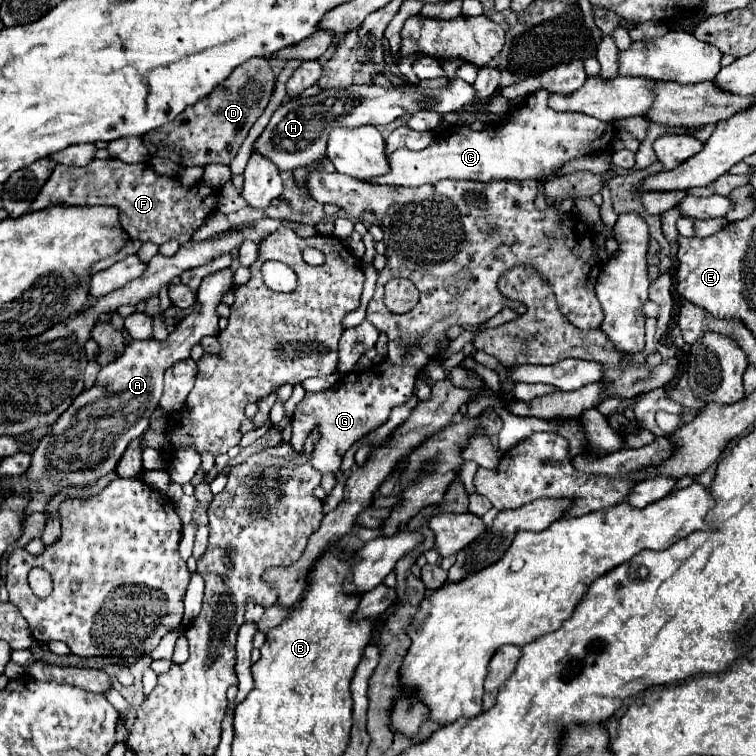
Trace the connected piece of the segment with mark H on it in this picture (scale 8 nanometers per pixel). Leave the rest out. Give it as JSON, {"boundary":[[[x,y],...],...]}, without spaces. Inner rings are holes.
{"boundary":[[[450,79],[448,89],[422,89],[422,91],[402,91],[402,89],[382,89],[378,85],[350,85],[348,89],[328,89],[308,99],[290,99],[282,103],[272,115],[270,123],[262,135],[254,141],[254,153],[264,155],[280,171],[294,171],[300,167],[318,171],[326,159],[326,141],[334,127],[356,129],[362,125],[386,125],[404,113],[416,113],[420,109],[430,109],[438,113],[460,111],[468,101],[474,99],[474,89],[462,79]]]}

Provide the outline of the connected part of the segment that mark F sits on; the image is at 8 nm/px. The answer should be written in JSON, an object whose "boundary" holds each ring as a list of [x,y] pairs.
{"boundary":[[[94,159],[86,167],[56,165],[32,203],[32,211],[52,205],[114,205],[120,209],[120,225],[130,239],[162,245],[170,239],[188,241],[216,209],[216,195],[218,191],[204,183],[182,187],[176,177],[160,177],[148,163],[130,165],[120,159]]]}

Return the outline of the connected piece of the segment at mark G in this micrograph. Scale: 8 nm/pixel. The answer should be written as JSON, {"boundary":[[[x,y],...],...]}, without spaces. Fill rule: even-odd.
{"boundary":[[[320,171],[320,173],[310,173],[310,179],[308,179],[306,187],[310,189],[312,199],[316,199],[318,203],[338,205],[338,207],[344,209],[350,217],[354,217],[354,219],[360,219],[360,217],[362,217],[364,223],[382,227],[384,233],[386,233],[386,237],[390,239],[390,243],[392,243],[392,239],[394,239],[394,245],[388,245],[388,251],[386,251],[386,267],[378,273],[376,291],[374,291],[374,297],[370,299],[368,311],[366,311],[366,319],[368,319],[378,331],[382,331],[382,333],[388,335],[388,357],[386,357],[386,361],[378,367],[378,373],[374,375],[374,379],[362,381],[362,387],[360,387],[360,383],[350,385],[350,387],[344,387],[344,385],[340,383],[340,385],[336,385],[334,389],[326,389],[326,391],[318,391],[318,393],[306,393],[306,397],[296,405],[296,411],[294,411],[294,415],[292,415],[292,439],[290,439],[290,441],[292,441],[294,449],[302,449],[304,437],[306,437],[314,427],[320,427],[322,437],[320,437],[320,441],[318,441],[318,445],[316,445],[316,455],[314,455],[314,465],[316,465],[316,469],[320,469],[320,473],[328,473],[328,471],[336,473],[336,471],[340,469],[340,461],[342,461],[344,453],[346,453],[360,437],[364,437],[366,433],[370,433],[370,431],[378,429],[382,423],[386,423],[386,419],[390,417],[390,411],[392,411],[396,405],[406,403],[406,401],[414,395],[414,383],[416,383],[418,371],[422,371],[424,365],[428,365],[436,355],[440,355],[440,353],[450,345],[450,339],[446,337],[446,331],[448,331],[452,325],[464,325],[464,327],[484,325],[484,323],[490,321],[496,313],[500,313],[504,307],[510,307],[510,309],[514,309],[514,311],[518,311],[518,313],[524,313],[526,305],[522,305],[522,303],[518,303],[518,301],[512,301],[510,297],[504,297],[504,295],[498,291],[498,279],[504,275],[504,271],[510,271],[510,269],[516,267],[516,265],[530,265],[530,267],[534,267],[534,271],[538,273],[538,277],[544,279],[544,281],[548,283],[548,287],[554,291],[556,301],[558,301],[558,309],[568,317],[568,321],[570,321],[572,325],[576,325],[576,327],[580,327],[580,329],[596,329],[596,327],[600,327],[602,313],[600,313],[600,303],[596,301],[594,285],[596,285],[596,277],[598,277],[598,273],[600,273],[600,265],[602,265],[602,263],[600,263],[598,255],[594,253],[594,245],[592,245],[594,237],[592,237],[592,231],[590,231],[584,223],[580,223],[578,219],[572,219],[572,217],[566,217],[564,221],[560,221],[556,207],[550,207],[550,209],[546,209],[546,211],[538,211],[538,209],[534,207],[534,199],[536,199],[536,195],[538,195],[538,183],[536,183],[536,181],[490,181],[490,183],[480,183],[480,181],[440,181],[440,183],[422,185],[422,187],[396,187],[396,185],[372,185],[372,183],[368,183],[368,181],[356,181],[356,179],[352,179],[352,177],[344,177],[342,173],[336,173],[336,171],[334,171],[334,173]],[[392,277],[408,277],[408,279],[414,281],[414,285],[418,287],[418,291],[420,291],[420,301],[418,301],[416,309],[412,309],[410,313],[396,315],[396,313],[390,313],[388,309],[384,309],[384,301],[382,301],[384,283],[390,281]]]}

